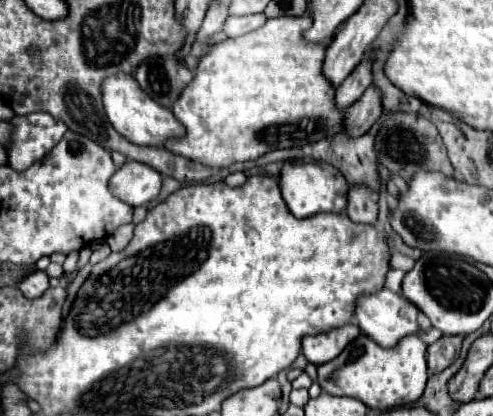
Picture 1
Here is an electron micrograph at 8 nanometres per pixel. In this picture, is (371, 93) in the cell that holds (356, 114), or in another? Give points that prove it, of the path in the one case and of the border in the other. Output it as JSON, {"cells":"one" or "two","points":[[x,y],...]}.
{"cells":"one","points":[[364,106]]}

